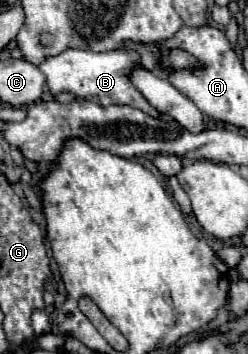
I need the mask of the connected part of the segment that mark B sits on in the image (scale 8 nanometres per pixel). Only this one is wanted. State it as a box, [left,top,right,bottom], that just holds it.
[37,49,159,117]

